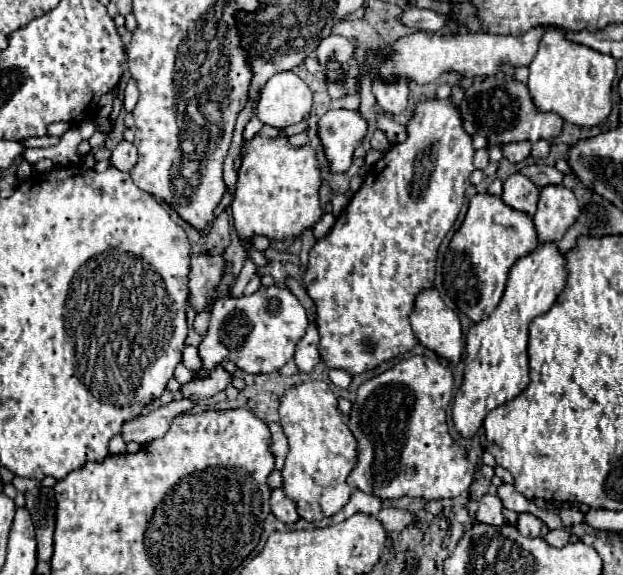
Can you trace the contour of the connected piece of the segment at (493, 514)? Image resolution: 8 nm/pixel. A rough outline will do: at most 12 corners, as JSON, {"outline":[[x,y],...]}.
{"outline":[[485,495],[475,513],[477,523],[503,525],[501,501]]}

